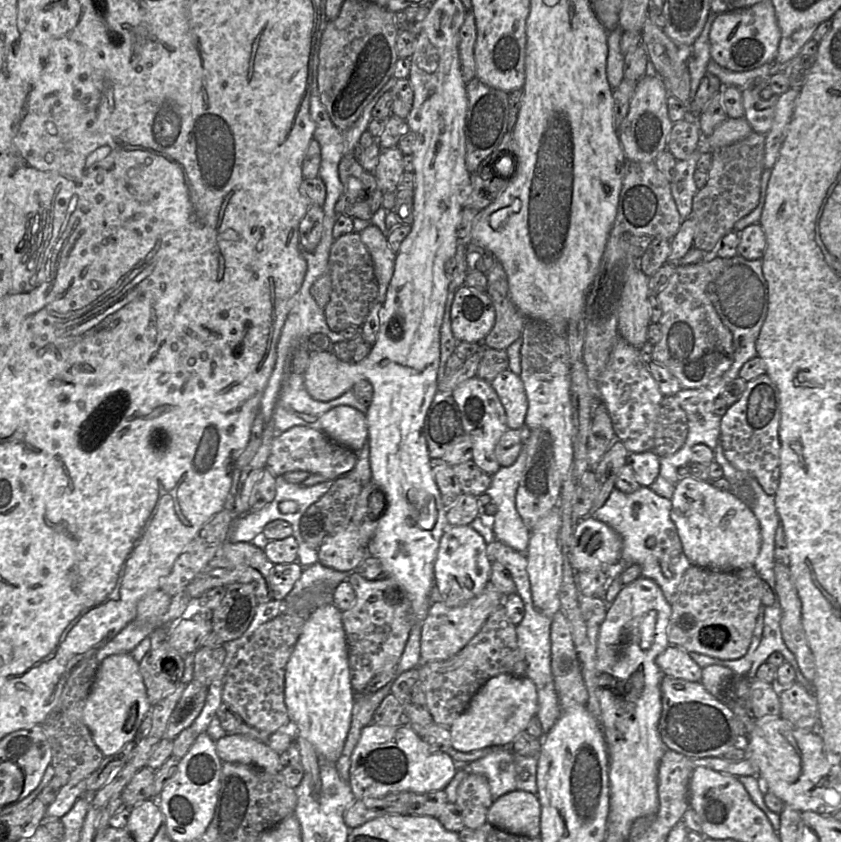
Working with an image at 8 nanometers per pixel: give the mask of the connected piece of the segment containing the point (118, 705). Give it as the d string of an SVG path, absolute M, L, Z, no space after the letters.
M130 653L106 657L99 665L83 709L83 721L104 756L118 753L133 741L143 718L151 710L139 663Z

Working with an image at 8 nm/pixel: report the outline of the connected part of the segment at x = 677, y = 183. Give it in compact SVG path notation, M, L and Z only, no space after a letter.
M704 137L700 146L687 159L677 160L674 177L670 182L672 196L682 221L691 215L693 197L698 191L694 181L694 172L701 155L701 148L704 147L703 141Z

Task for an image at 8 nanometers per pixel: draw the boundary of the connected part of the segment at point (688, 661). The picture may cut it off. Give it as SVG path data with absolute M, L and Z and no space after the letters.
M671 644L657 656L656 664L664 675L684 679L691 682L700 682L702 669L686 652Z

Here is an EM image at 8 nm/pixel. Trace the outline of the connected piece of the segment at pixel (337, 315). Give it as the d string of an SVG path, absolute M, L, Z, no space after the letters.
M351 232L333 241L328 259L328 272L331 278L331 294L324 308L327 325L337 333L349 326L361 327L377 298L378 285L373 260L359 233Z

